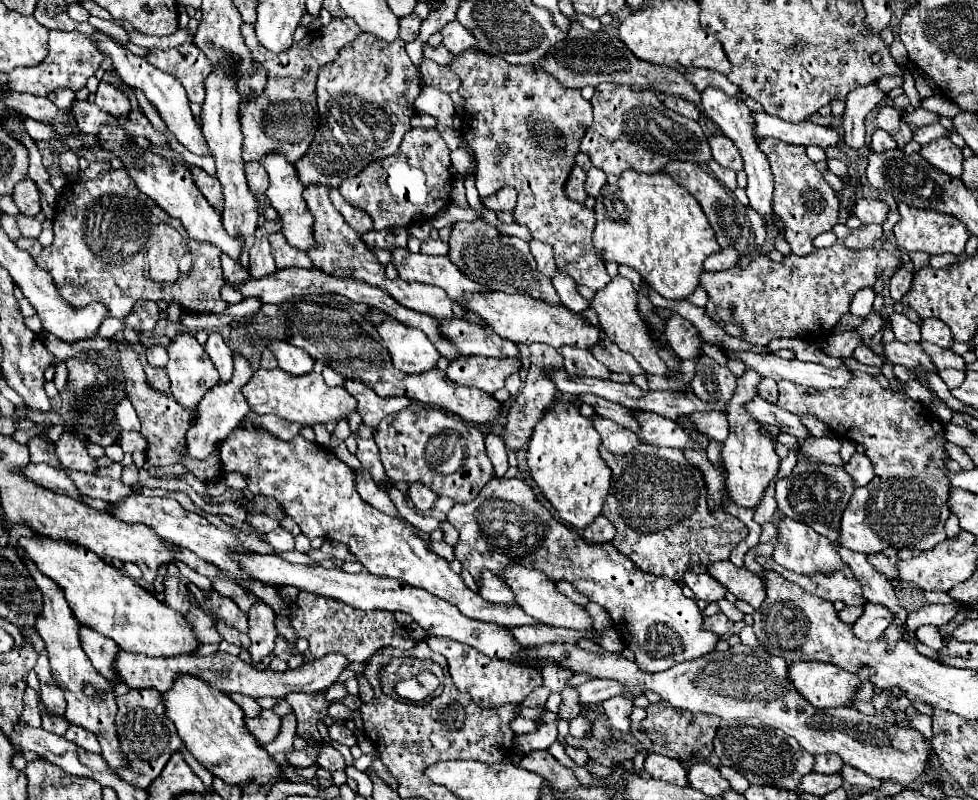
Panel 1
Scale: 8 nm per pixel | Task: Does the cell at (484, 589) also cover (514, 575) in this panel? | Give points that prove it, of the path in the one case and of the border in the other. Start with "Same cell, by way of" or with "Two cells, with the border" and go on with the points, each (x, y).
Two cells, with the border (501, 577), (503, 577), (503, 580), (511, 587), (511, 590), (513, 590), (513, 594), (515, 594), (517, 605)

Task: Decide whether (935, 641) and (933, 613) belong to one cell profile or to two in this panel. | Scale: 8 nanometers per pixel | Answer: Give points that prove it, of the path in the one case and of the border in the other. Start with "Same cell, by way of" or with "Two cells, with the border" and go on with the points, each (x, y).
Two cells, with the border (918, 639), (917, 635), (915, 634), (915, 630), (917, 630), (919, 626), (932, 625), (937, 627)

